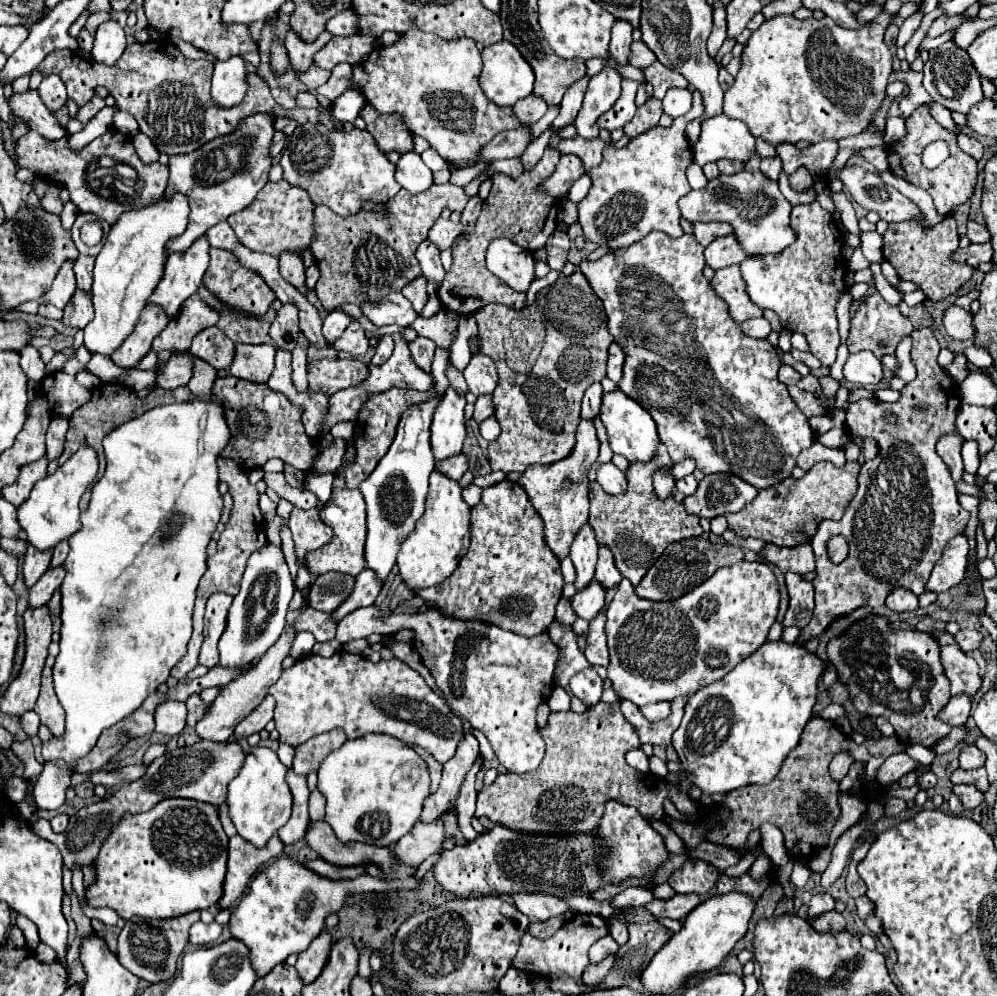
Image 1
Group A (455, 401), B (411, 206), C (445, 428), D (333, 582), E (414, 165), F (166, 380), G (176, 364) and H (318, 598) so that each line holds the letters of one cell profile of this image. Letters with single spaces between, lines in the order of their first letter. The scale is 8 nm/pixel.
A C
B
D H
E
F G

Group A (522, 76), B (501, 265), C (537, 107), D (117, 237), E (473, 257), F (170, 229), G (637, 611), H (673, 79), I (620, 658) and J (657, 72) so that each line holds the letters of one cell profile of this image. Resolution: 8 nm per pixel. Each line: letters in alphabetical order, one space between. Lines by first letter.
A
B
C
D F
E
G I
H J

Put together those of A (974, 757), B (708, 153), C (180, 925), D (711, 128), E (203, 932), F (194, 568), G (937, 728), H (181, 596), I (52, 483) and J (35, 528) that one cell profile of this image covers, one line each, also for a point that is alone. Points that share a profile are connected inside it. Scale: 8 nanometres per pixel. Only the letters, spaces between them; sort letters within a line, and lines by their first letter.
A
B D
C
E
F H
G
I J

